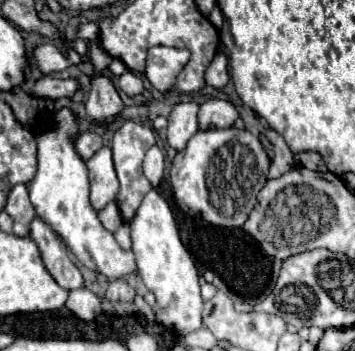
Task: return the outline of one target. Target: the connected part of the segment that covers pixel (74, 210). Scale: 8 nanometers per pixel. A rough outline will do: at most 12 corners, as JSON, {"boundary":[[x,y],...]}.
{"boundary":[[78,117],[36,135],[30,201],[82,265],[136,269],[90,205]]}

